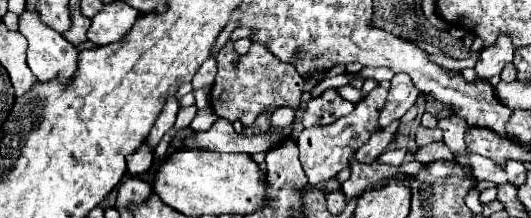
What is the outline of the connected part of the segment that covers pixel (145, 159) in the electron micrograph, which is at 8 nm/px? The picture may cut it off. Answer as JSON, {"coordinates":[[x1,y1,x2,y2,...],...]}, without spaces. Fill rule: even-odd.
{"coordinates":[[143,143,139,147,139,151,135,151,127,157,127,171,131,175,139,175,139,173,149,171,151,163,153,163,153,149,147,143]]}

